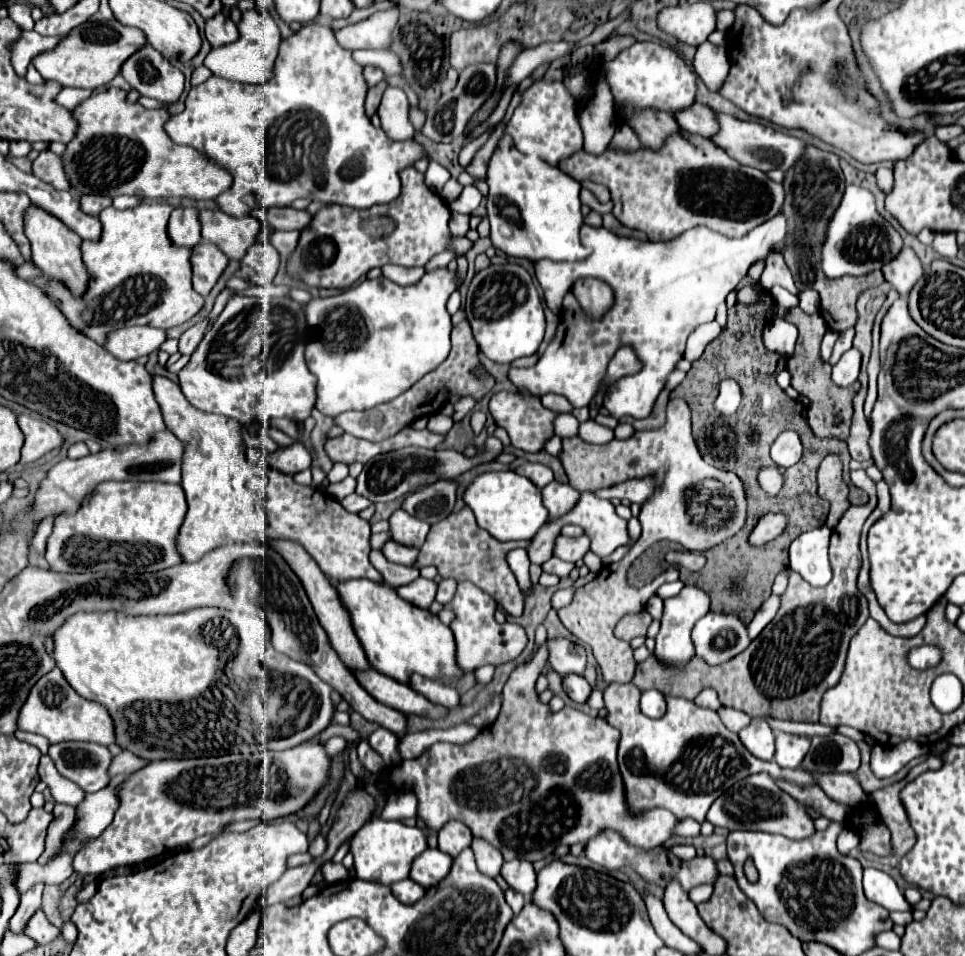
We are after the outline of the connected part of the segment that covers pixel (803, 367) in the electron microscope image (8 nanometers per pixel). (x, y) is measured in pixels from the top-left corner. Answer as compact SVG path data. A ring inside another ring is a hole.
M793 308L785 316L787 322L795 324L799 330L799 340L795 346L793 356L787 360L787 370L791 372L791 386L805 394L809 402L809 424L811 426L851 426L853 416L853 396L857 392L857 384L853 388L839 388L831 380L831 366L821 362L819 356L819 344L823 334L827 332L827 324L821 318L821 314L805 314L801 308Z

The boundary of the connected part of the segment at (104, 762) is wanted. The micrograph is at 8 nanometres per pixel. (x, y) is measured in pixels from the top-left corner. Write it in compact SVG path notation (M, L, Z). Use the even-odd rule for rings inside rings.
M51 744L49 756L59 772L85 792L97 792L109 782L107 768L113 756L101 744Z

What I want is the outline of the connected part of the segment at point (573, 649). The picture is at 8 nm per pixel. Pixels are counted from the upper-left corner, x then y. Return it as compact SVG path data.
M565 638L547 640L549 644L549 664L559 676L577 674L583 676L585 672L585 650L579 644L573 644Z

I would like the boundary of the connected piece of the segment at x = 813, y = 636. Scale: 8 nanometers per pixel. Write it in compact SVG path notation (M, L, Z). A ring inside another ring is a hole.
M865 470L851 472L851 480L857 488L865 490L869 496L869 502L863 506L851 506L839 520L837 528L831 534L831 546L829 546L829 560L833 568L833 578L827 586L815 586L817 580L821 580L819 574L815 574L815 562L791 562L789 558L788 572L789 584L785 594L781 596L781 608L777 616L765 626L765 630L739 654L735 660L729 660L721 666L707 666L701 658L695 656L683 670L669 670L663 668L655 656L649 656L645 662L637 664L633 682L639 686L639 690L657 688L671 696L685 696L695 698L703 688L711 686L717 690L719 700L723 706L731 706L735 710L743 710L751 718L771 714L775 718L783 720L797 720L797 722L819 722L819 708L823 694L835 686L843 674L845 668L845 656L851 636L863 626L863 622L869 618L867 610L867 598L857 588L857 574L861 568L861 552L859 552L859 534L863 528L863 522L869 518L869 514L877 506L877 492L875 482L867 476Z

